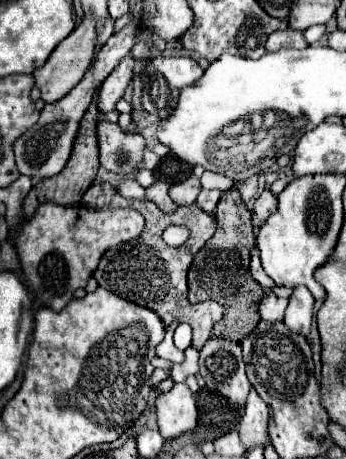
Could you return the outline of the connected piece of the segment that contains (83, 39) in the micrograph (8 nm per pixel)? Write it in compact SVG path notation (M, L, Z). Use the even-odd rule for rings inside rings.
M83 17L83 21L73 29L73 33L57 45L57 49L51 53L49 61L33 73L35 85L41 89L41 99L45 103L53 103L53 101L65 97L89 69L89 65L93 61L93 53L95 53L95 37L97 37L95 25L97 25L97 21L93 21L93 17Z

